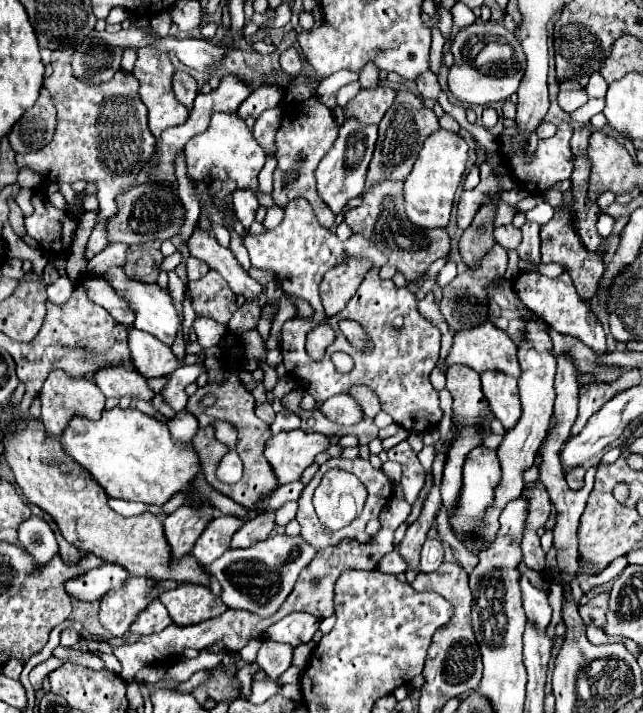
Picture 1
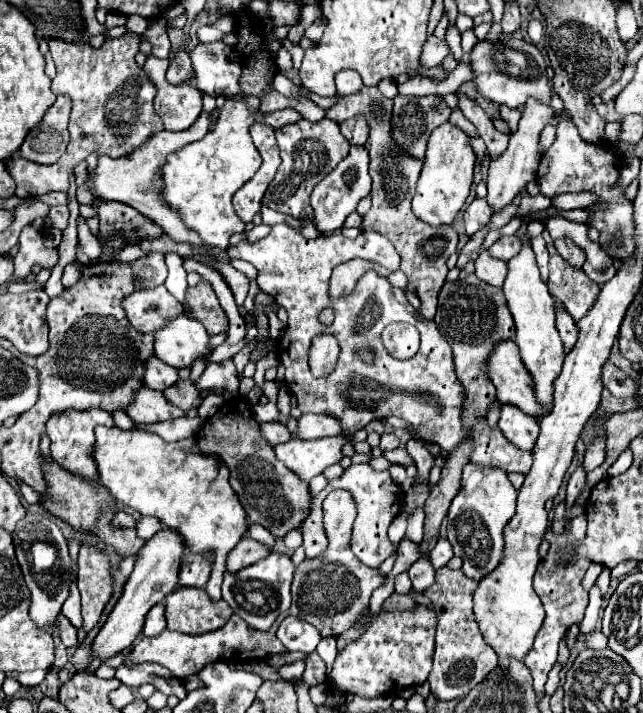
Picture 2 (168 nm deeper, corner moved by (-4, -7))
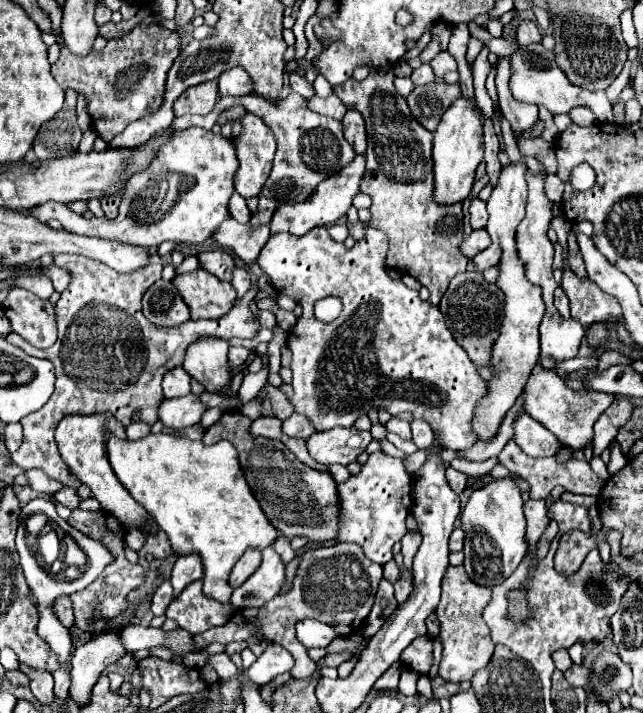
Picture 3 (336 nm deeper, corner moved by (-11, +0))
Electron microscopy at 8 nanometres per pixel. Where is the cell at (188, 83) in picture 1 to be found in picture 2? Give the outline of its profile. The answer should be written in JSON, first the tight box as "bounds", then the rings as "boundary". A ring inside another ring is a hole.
{"bounds":[167,50,193,84],"boundary":[[[179,50],[175,54],[175,60],[171,62],[169,70],[167,70],[167,80],[171,84],[183,84],[189,78],[193,78],[193,68],[191,68],[191,60],[189,54],[185,50]]]}

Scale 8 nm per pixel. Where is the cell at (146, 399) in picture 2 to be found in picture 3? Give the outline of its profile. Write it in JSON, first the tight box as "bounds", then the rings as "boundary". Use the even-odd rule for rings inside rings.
{"bounds":[160,393,208,429],"boundary":[[[192,393],[178,399],[164,399],[160,405],[160,421],[168,429],[184,429],[200,423],[206,409],[208,407],[200,401],[200,397]]]}

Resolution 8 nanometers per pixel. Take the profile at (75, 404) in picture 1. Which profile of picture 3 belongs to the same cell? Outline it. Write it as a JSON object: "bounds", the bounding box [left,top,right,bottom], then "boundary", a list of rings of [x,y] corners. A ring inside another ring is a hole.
{"bounds":[56,413,158,533],"boundary":[[[96,413],[96,415],[68,415],[60,421],[56,429],[56,443],[60,449],[62,459],[66,465],[72,469],[72,473],[90,487],[92,497],[100,501],[100,505],[112,513],[120,523],[124,523],[128,529],[140,529],[144,533],[158,533],[156,521],[148,517],[148,511],[142,505],[136,505],[132,497],[128,497],[128,491],[120,481],[116,481],[116,475],[112,473],[112,467],[108,463],[108,453],[106,453],[106,443],[108,443],[108,433],[118,435],[120,439],[126,439],[126,431],[120,425],[120,421],[114,419],[112,413]]]}

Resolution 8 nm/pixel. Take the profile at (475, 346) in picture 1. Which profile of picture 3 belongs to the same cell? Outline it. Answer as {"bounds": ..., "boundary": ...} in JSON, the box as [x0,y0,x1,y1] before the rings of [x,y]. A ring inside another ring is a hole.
{"bounds":[522,365,614,451],"boundary":[[[540,365],[534,367],[522,397],[526,413],[532,419],[540,421],[544,427],[548,427],[562,445],[572,445],[572,451],[584,451],[588,445],[592,445],[592,425],[600,417],[600,413],[614,401],[612,393],[574,393],[574,389],[568,389],[568,385],[564,385],[564,381],[554,371],[546,371]]]}

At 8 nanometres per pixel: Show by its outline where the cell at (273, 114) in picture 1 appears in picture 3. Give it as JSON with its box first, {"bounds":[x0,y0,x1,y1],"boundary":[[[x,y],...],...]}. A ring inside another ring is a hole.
{"bounds":[232,115,276,197],"boundary":[[[242,115],[240,119],[236,119],[232,123],[232,143],[236,149],[236,157],[238,157],[238,171],[234,177],[234,187],[236,191],[244,197],[256,197],[264,185],[264,181],[268,179],[268,173],[272,169],[272,159],[276,153],[276,139],[274,133],[268,129],[268,125],[264,125],[264,121],[256,115]]]}

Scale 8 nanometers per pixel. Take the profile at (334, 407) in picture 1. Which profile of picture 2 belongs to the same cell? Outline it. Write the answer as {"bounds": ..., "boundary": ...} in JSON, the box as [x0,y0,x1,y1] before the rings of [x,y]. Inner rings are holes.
{"bounds":[299,414,341,440],"boundary":[[[303,414],[299,418],[299,438],[313,440],[313,438],[325,438],[325,436],[339,436],[341,424],[339,420],[333,420],[333,416],[325,414]]]}

